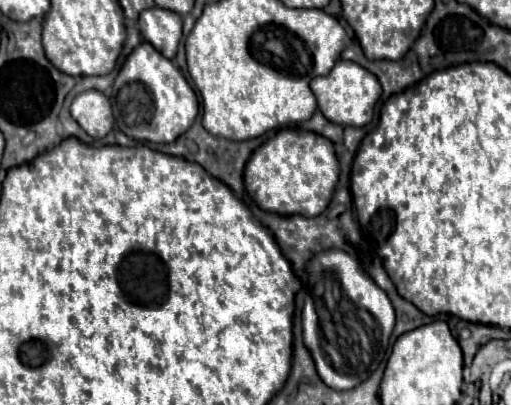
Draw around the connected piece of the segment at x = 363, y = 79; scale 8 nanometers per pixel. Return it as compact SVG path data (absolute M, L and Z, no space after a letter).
M339 60L333 70L325 76L317 76L311 80L311 90L317 98L319 110L323 116L341 126L365 126L371 122L373 112L375 112L375 102L381 96L381 84L375 74L365 70L363 66L349 62L349 60Z

